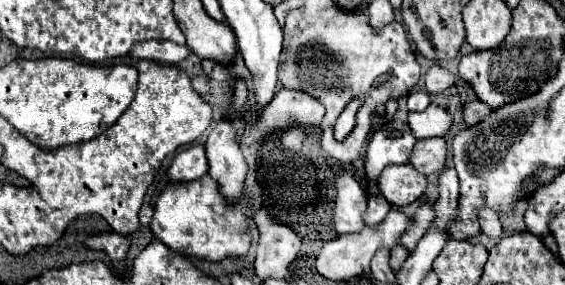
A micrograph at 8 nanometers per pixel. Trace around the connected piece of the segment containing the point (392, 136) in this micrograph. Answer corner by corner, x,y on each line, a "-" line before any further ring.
391,120
377,128
369,140
365,156
365,172
369,180
377,180
381,170
389,164
397,164
397,156
403,164
409,162
409,154
415,146
415,136
407,122

